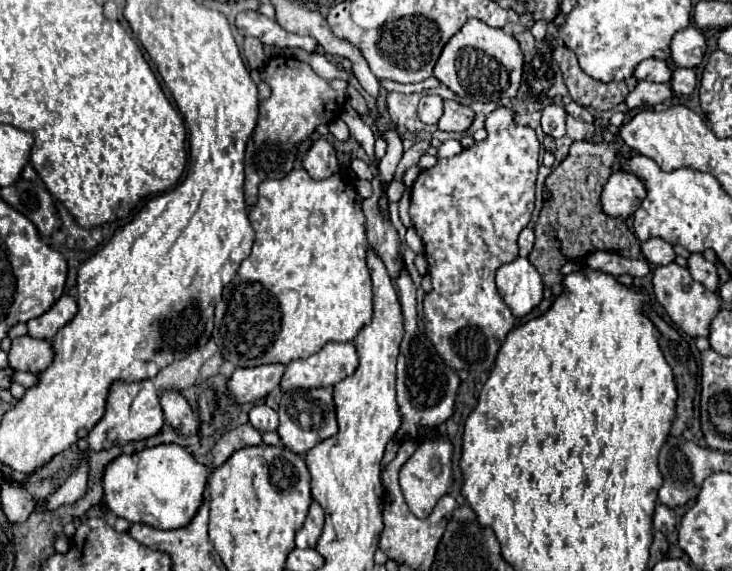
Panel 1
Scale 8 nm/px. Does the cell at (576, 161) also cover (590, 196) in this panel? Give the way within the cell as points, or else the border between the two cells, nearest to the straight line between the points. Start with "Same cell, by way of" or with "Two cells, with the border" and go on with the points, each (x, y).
Same cell, by way of (588, 196)

